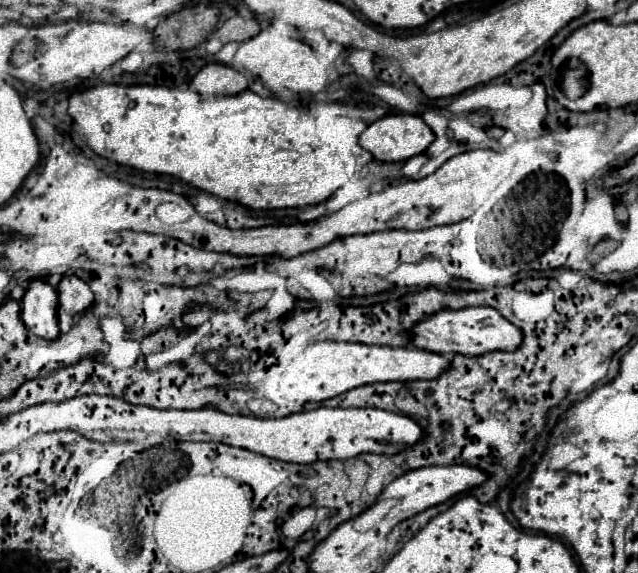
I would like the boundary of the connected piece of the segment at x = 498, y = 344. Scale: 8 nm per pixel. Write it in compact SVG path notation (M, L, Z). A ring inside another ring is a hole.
M465 307L465 309L441 309L427 319L411 327L411 345L431 353L461 353L483 355L495 349L513 351L521 343L521 331L501 317L493 307Z

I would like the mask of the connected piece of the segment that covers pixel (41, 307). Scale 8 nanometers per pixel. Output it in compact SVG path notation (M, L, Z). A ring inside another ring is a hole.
M33 279L21 301L21 319L25 327L43 339L55 339L59 335L57 319L57 291L41 279Z

